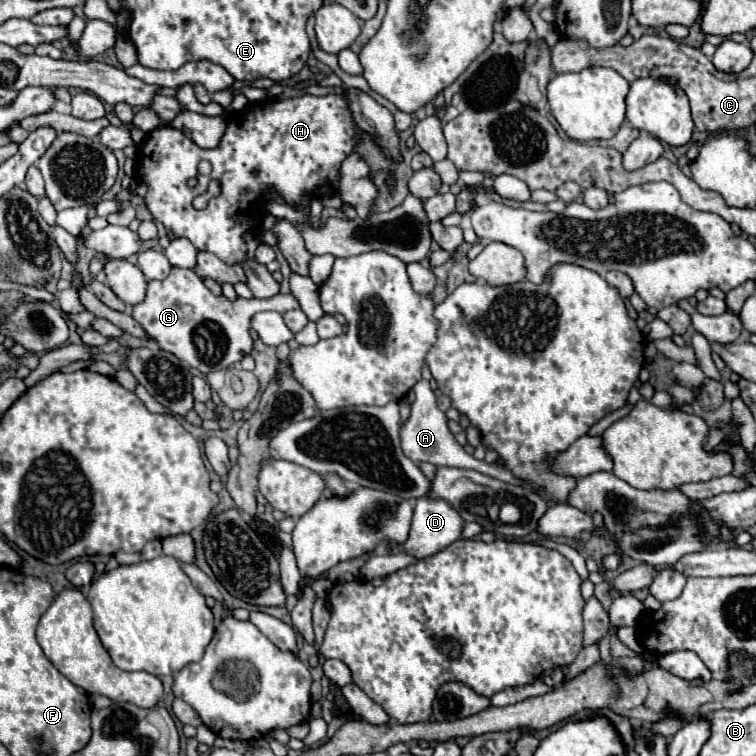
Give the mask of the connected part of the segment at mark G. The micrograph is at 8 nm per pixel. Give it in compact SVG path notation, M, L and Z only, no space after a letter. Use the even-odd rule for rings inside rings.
M172 268L168 278L148 282L146 298L132 308L132 316L148 332L148 336L156 340L162 350L172 352L188 366L200 370L202 374L208 374L210 370L224 370L250 354L250 320L262 308L292 310L300 308L300 304L292 294L276 294L266 300L240 296L236 300L228 300L222 294L212 294L194 270Z

